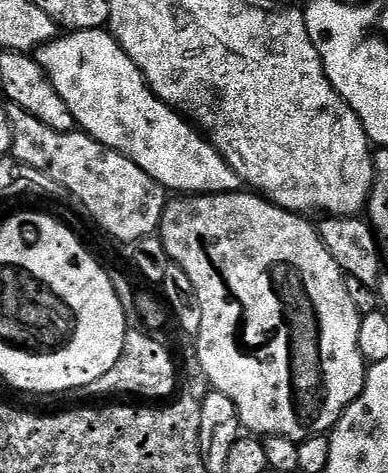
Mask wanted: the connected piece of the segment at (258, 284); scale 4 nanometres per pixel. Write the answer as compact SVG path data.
M239 191L175 196L167 200L160 226L160 238L166 253L170 256L171 262L179 265L184 275L188 275L196 291L200 307L200 331L196 334L196 341L198 341L198 365L202 368L203 375L214 384L211 386L217 392L232 399L238 417L242 420L243 430L266 437L287 437L299 443L307 441L310 437L329 434L333 430L335 423L342 418L342 412L364 391L368 368L368 362L360 355L358 346L362 314L358 312L352 299L348 299L348 291L344 291L346 277L341 267L336 263L336 259L332 259L332 255L319 239L317 228L306 221L309 220L305 216L281 209L253 191Z

